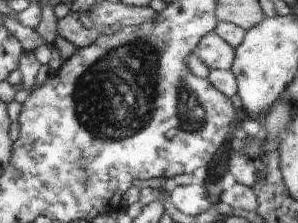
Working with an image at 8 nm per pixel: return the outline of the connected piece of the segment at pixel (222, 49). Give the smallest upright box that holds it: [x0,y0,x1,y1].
[192,31,234,71]

